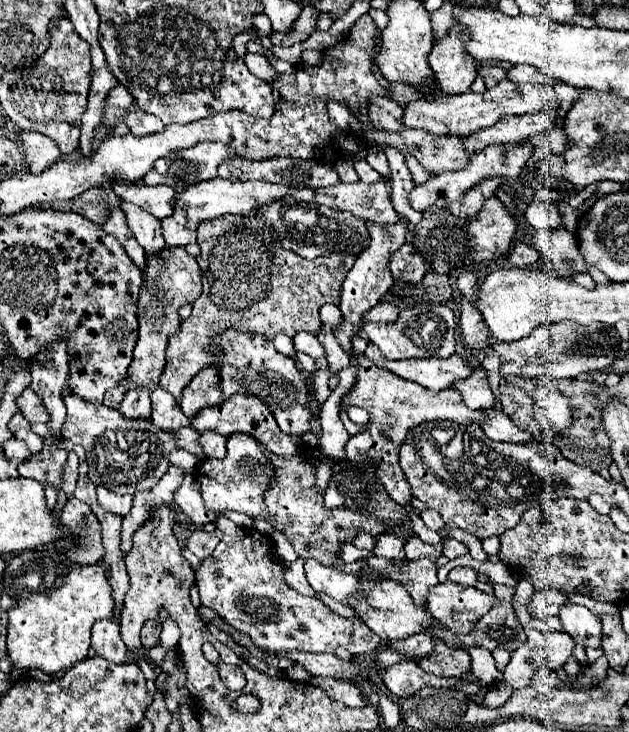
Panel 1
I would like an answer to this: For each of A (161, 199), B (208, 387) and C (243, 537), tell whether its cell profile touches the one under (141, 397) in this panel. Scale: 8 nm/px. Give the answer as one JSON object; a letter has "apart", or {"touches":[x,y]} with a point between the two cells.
{"A":"apart","B":"apart","C":"apart"}

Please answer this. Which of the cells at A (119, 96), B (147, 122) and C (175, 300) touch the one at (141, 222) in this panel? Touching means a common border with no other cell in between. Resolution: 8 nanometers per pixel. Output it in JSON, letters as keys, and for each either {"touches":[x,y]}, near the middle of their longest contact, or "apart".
{"A":"apart","B":"apart","C":{"touches":[158,253]}}

